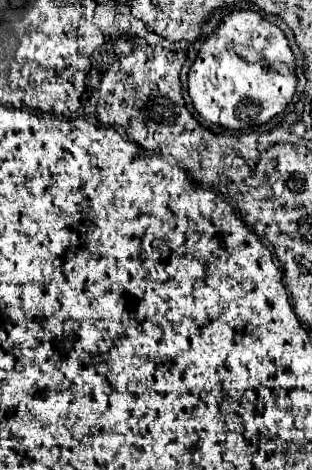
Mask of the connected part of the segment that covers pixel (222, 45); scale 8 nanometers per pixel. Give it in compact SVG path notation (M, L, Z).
M248 10L224 16L224 22L202 44L188 74L194 108L212 124L250 132L284 112L296 94L296 58L284 32Z

